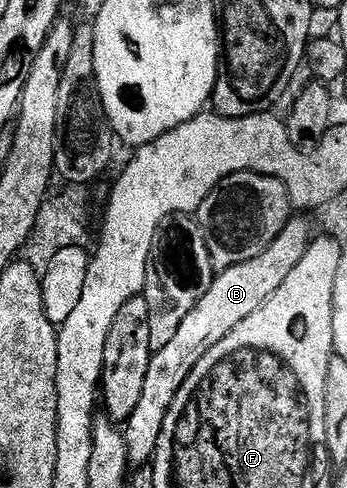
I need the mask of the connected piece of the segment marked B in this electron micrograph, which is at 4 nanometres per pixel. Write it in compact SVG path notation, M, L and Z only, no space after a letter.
M294 215L279 230L275 242L263 250L263 254L255 254L255 258L247 258L247 262L239 262L239 266L231 266L227 270L217 272L211 286L203 298L183 318L179 330L163 346L163 350L153 353L151 366L147 366L147 378L143 378L143 394L139 394L139 402L129 420L124 421L123 435L127 446L127 458L134 469L144 468L150 463L159 446L159 434L163 430L163 422L167 418L167 410L171 410L171 402L175 402L175 394L179 394L179 386L187 382L191 370L199 366L199 358L211 350L211 346L219 346L243 318L251 318L283 282L291 275L291 270L299 266L303 254L307 254L307 246L311 239L309 224L304 215Z

